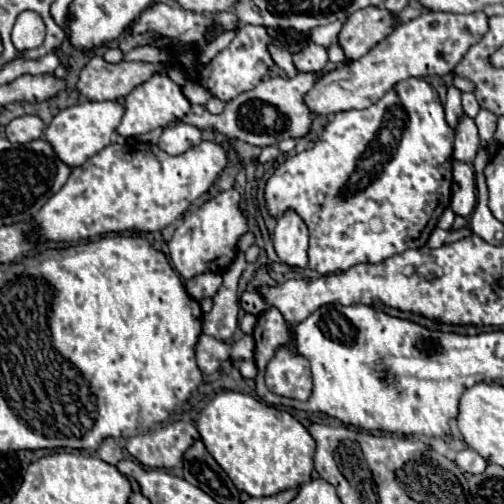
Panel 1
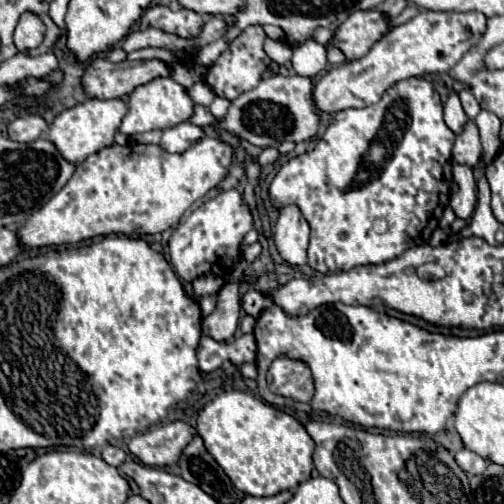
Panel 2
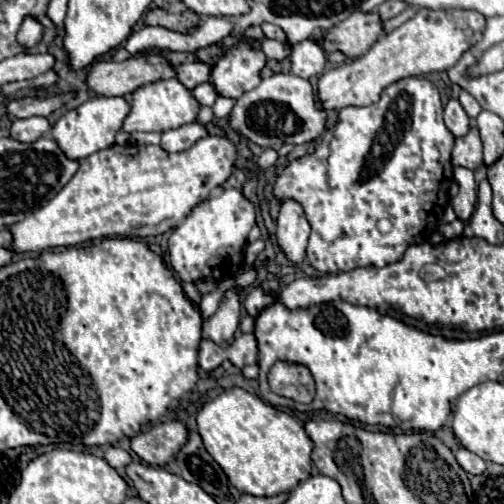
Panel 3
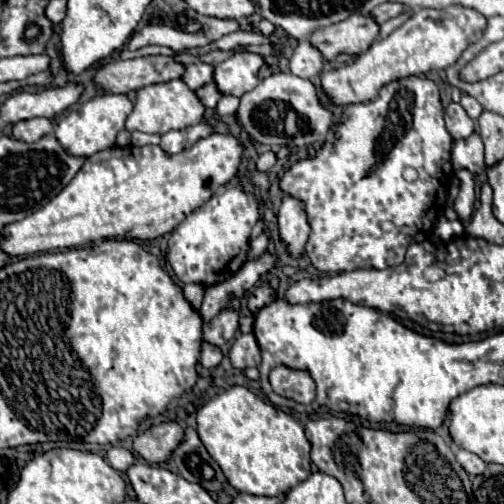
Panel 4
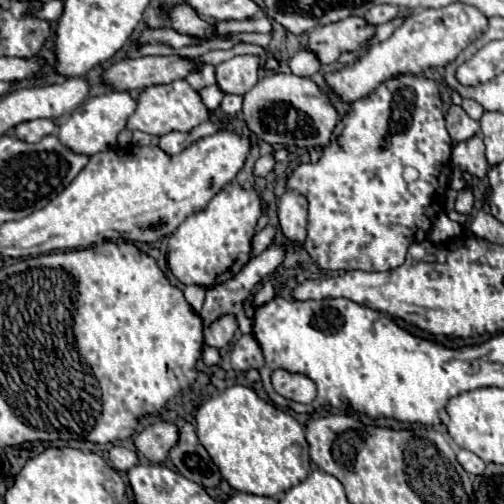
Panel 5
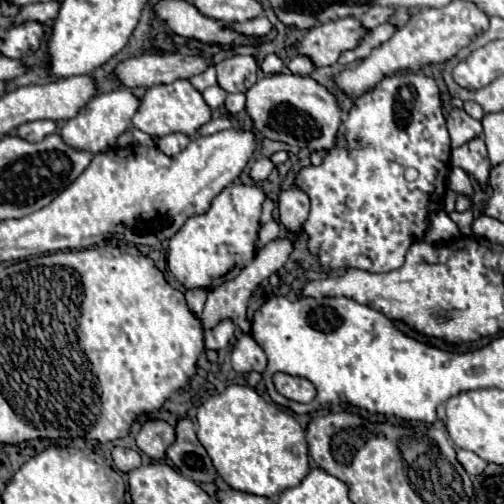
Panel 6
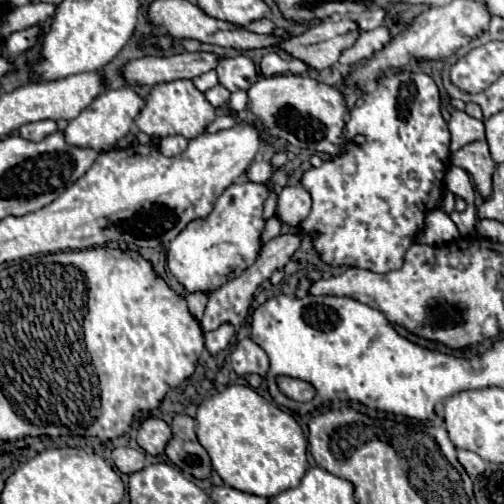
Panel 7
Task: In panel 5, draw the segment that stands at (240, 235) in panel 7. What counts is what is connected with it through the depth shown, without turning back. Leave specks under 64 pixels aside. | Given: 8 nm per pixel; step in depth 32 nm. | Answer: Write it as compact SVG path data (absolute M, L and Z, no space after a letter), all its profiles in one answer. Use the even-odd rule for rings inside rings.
M228 184L218 192L204 210L194 212L180 224L168 242L168 266L182 284L198 284L204 288L216 286L224 272L238 260L244 266L252 254L254 226L262 214L260 196L256 190L244 190L240 184Z

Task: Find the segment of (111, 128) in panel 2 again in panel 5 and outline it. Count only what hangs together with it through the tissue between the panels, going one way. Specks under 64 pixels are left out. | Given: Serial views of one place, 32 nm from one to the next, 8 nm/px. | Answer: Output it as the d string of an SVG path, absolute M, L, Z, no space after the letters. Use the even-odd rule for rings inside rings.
M108 92L96 98L90 98L82 104L82 108L74 110L68 118L64 118L58 126L58 138L66 148L72 148L76 154L92 156L96 152L108 150L116 146L116 136L126 128L126 120L136 110L136 102L128 92Z

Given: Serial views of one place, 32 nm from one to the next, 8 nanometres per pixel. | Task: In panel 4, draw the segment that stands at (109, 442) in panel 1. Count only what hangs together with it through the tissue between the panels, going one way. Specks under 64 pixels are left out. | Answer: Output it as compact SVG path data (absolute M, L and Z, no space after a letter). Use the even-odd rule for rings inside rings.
M108 448L106 460L108 460L108 464L110 464L114 470L124 472L124 470L134 462L134 456L132 456L132 452L128 452L128 450L124 450L124 448Z

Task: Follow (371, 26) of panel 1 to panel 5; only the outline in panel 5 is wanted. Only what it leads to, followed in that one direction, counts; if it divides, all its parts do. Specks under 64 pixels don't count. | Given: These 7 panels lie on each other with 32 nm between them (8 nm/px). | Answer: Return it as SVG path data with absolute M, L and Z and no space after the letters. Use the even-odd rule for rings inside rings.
M348 16L340 22L314 28L310 32L308 48L316 52L322 64L332 64L342 52L356 52L366 48L376 34L376 28L360 16Z

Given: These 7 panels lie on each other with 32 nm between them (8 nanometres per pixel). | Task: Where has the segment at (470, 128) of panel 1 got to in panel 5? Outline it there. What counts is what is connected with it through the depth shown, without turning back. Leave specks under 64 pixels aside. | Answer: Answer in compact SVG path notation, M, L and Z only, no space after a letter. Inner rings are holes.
M472 136L464 142L458 142L452 148L452 166L458 170L466 170L470 174L476 174L478 178L484 178L488 172L488 162L484 156L484 142L480 136Z

